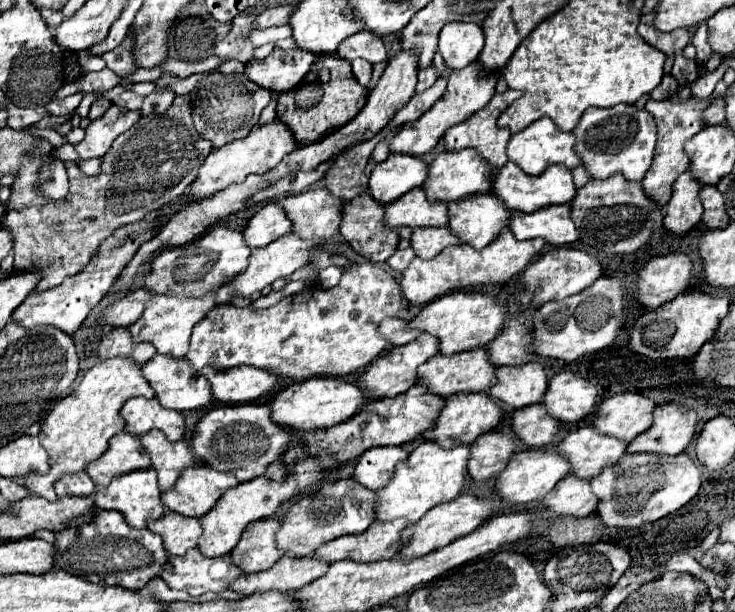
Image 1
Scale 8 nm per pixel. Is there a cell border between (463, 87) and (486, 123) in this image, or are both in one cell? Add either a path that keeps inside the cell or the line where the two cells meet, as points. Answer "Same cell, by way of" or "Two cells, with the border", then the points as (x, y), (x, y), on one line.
Two cells, with the border (440, 146), (442, 136), (449, 127), (464, 122), (474, 112), (481, 110), (494, 97), (495, 93)

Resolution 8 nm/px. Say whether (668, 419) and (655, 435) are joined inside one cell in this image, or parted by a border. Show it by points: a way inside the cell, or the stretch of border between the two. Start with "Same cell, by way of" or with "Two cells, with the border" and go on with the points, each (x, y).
Same cell, by way of (660, 427)

